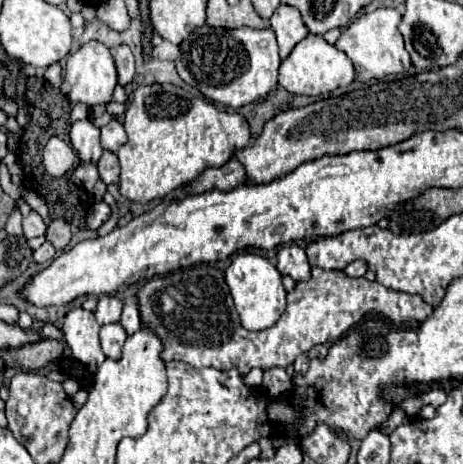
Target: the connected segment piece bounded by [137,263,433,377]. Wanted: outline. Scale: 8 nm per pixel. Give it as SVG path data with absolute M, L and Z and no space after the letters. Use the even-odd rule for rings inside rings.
M201 263L189 269L179 269L165 277L153 277L141 287L137 299L139 299L139 309L141 309L141 323L159 333L165 361L177 359L191 367L215 367L219 371L229 371L235 367L241 377L245 377L253 367L259 367L263 371L273 369L273 367L285 369L301 353L309 353L317 343L327 343L327 345L337 343L351 329L357 329L365 319L373 315L381 315L387 323L401 327L409 323L423 323L433 313L433 307L427 305L419 295L407 295L401 291L387 289L379 283L367 281L365 277L349 277L341 269L325 271L321 267L311 267L311 279L299 281L295 289L287 293L287 307L273 327L263 329L263 331L253 331L253 333L241 327L225 277L219 269L215 269L209 263Z

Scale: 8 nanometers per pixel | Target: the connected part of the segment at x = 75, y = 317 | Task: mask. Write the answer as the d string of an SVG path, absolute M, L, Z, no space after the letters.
M81 307L71 309L65 315L61 331L77 361L85 363L91 369L101 367L105 353L99 343L99 323L91 311L83 311Z

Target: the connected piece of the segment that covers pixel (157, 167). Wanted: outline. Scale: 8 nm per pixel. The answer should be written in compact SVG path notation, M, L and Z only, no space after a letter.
M159 83L141 85L131 93L123 127L129 141L117 153L121 163L119 191L143 205L193 183L209 167L225 165L251 139L245 117L219 111L183 87Z

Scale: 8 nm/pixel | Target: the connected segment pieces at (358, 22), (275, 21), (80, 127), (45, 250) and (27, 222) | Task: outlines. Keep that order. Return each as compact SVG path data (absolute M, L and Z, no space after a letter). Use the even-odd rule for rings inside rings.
M375 9L373 13L365 13L355 19L339 37L335 47L343 51L355 65L357 77L361 81L381 79L387 75L401 75L411 67L409 53L403 47L403 37L397 29L401 21L401 13L397 9Z
M281 5L273 17L271 17L271 25L269 25L275 35L277 35L277 43L279 43L279 55L281 59L287 59L291 49L307 37L307 27L301 21L301 13L295 7L289 5Z
M89 119L73 123L69 137L71 147L77 151L81 163L97 163L103 155L103 149L99 145L99 127L95 127Z
M45 241L35 253L33 253L33 261L35 263L45 263L45 261L49 261L49 259L53 259L55 257L55 249L53 249L53 245L49 243L49 241Z
M31 211L27 217L23 217L23 233L27 239L41 237L41 235L45 235L45 231L47 231L47 225L41 219L41 215L37 215L35 211Z

